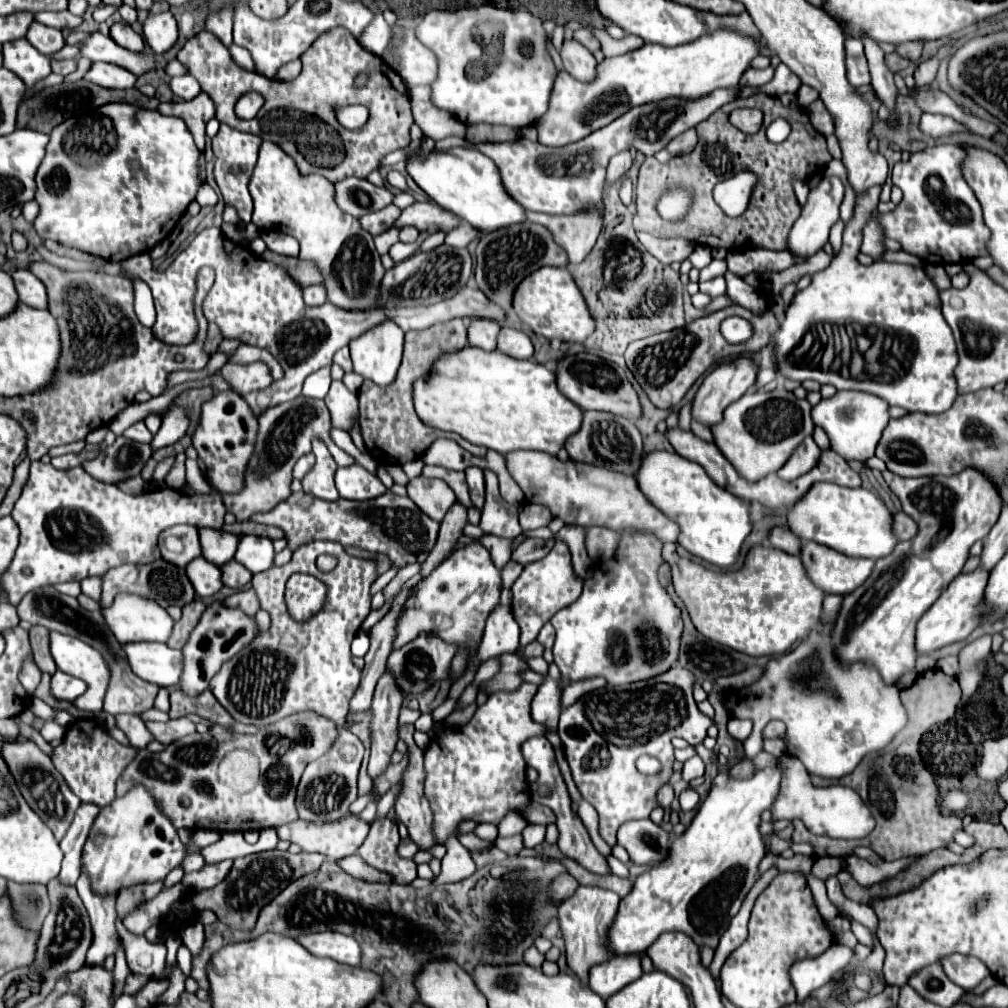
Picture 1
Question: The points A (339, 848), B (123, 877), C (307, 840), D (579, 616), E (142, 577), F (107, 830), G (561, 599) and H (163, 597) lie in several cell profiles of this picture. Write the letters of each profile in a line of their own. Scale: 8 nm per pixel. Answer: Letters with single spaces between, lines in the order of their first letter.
A C
B F
D
E H
G

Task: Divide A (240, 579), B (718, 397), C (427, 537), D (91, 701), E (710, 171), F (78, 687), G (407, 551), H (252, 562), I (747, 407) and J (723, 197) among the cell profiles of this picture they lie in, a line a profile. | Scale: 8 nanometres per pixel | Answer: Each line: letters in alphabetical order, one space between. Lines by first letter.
A
B
C G
D
E
F
H
I
J

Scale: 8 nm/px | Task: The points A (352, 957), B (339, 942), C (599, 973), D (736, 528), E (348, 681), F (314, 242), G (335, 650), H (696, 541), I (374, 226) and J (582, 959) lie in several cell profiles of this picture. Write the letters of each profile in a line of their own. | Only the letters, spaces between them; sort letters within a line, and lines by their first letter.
A B
C
D H
E G
F
I
J

